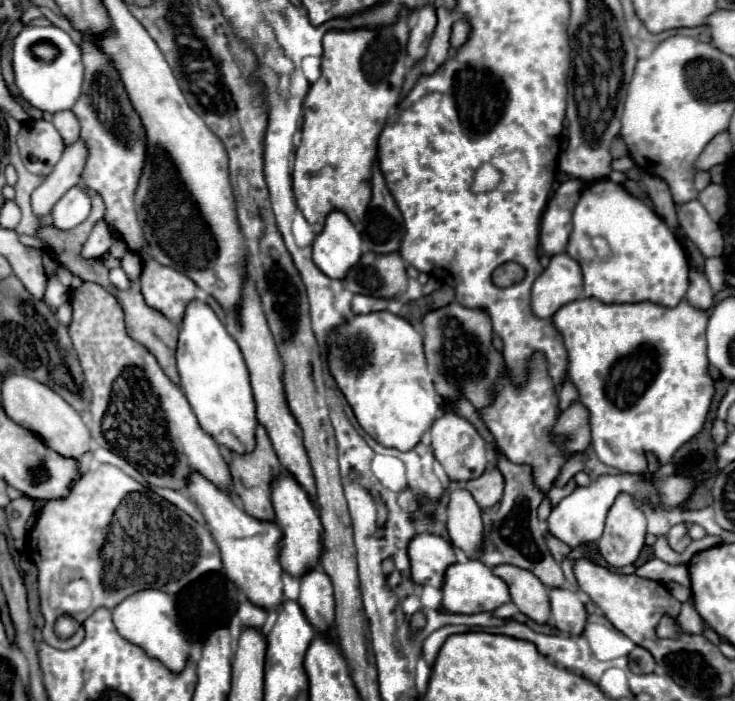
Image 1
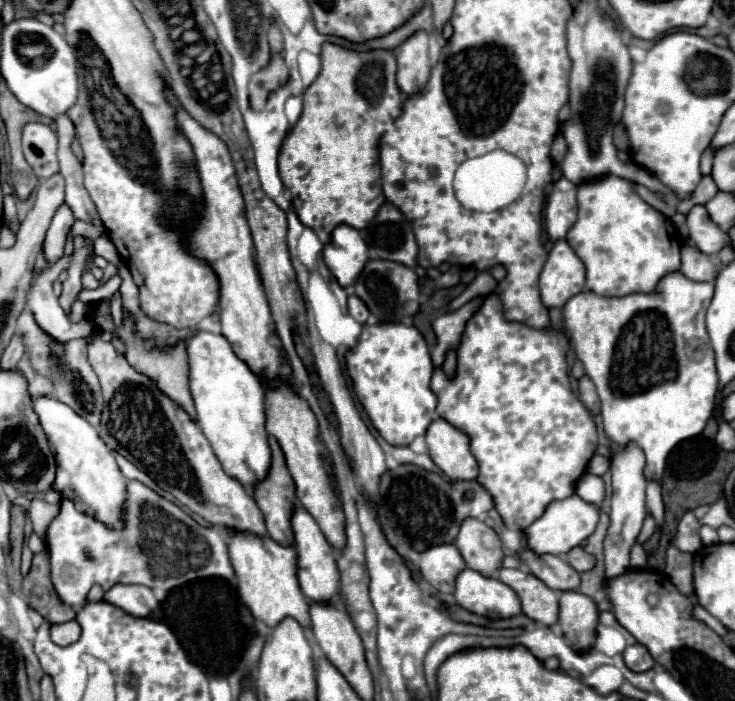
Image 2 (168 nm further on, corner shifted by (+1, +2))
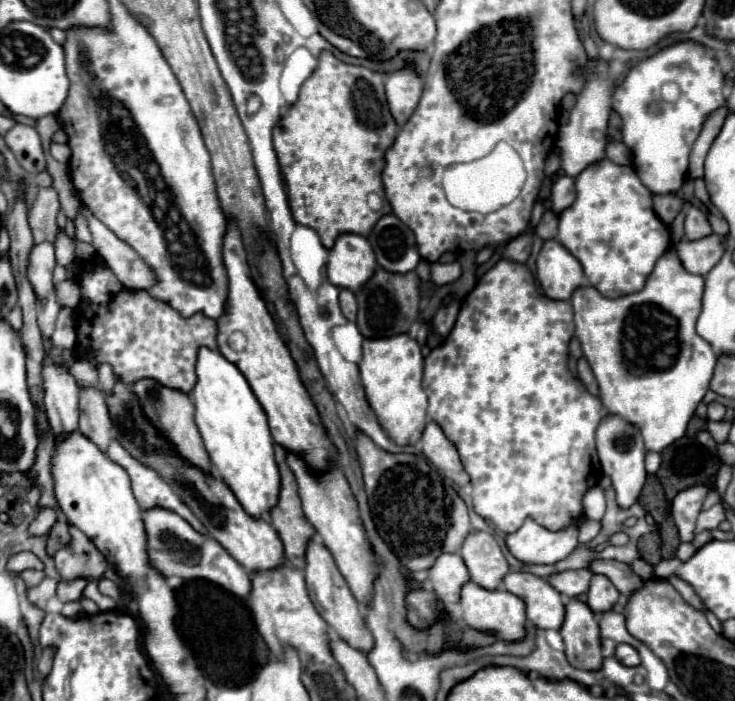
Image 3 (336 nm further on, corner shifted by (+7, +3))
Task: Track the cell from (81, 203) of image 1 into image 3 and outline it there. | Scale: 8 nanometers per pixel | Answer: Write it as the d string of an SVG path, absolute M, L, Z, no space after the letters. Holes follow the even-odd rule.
M41 243L33 247L29 253L29 263L27 263L27 279L39 303L45 303L47 295L53 291L53 269L55 269L53 245Z

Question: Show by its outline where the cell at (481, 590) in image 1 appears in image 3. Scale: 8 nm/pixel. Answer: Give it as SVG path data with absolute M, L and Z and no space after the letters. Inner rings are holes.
M469 581L463 585L461 589L461 617L463 621L483 633L495 633L499 635L497 639L505 641L505 643L513 643L513 641L521 641L525 639L525 603L521 603L521 599L517 599L517 595L509 595L509 591L497 589L497 591L487 591L483 587L477 587L477 583Z

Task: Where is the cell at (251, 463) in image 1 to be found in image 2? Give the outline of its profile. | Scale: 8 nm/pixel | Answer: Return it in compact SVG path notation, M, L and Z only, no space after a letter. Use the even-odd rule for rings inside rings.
M269 436L271 448L271 468L263 480L253 486L253 500L265 518L267 534L279 544L291 544L289 534L289 504L297 504L295 486L287 472L283 452L273 436Z

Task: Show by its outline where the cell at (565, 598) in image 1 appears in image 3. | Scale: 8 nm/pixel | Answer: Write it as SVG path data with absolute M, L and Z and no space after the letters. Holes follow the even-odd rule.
M571 599L567 603L565 621L559 633L565 641L565 655L573 667L587 671L601 669L603 653L599 623L585 603L577 599Z

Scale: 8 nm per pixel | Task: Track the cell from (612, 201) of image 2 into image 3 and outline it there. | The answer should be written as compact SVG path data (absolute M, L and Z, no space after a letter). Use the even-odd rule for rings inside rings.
M607 157L585 167L585 171L581 171L581 175L575 177L575 187L577 187L575 203L559 215L557 241L579 259L589 283L597 291L601 291L601 295L621 297L641 291L657 259L671 247L669 227L663 221L659 221L659 217L653 211L651 191L641 183L631 165L617 165L611 163L611 159Z

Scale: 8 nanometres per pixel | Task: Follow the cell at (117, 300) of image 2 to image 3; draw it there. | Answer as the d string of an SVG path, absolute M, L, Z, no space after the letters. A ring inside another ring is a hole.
M79 207L79 211L87 217L95 247L95 253L111 267L117 279L129 289L149 289L155 285L157 277L153 269L133 251L125 241L121 241L113 231L109 231L99 219L95 219L87 207Z

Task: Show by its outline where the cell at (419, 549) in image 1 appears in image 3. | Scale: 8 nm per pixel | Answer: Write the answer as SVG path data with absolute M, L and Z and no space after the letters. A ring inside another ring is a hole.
M445 553L429 569L429 583L445 605L459 603L461 587L469 581L469 571L457 553Z

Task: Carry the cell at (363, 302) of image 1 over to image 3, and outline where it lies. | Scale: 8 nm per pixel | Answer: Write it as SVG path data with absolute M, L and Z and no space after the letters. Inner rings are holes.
M341 289L341 293L339 293L339 305L341 305L343 315L349 321L357 319L357 299L355 299L355 293L351 293L347 289Z

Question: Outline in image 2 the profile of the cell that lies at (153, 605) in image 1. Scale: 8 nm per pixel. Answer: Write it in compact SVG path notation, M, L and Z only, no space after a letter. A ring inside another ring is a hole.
M117 584L109 592L105 592L105 600L115 604L133 618L147 618L159 606L159 600L147 586Z

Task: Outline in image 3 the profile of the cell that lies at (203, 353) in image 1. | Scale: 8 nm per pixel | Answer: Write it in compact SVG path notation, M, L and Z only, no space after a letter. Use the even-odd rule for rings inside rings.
M201 347L197 359L197 385L191 393L195 403L195 423L205 449L221 481L235 493L241 507L255 519L269 513L279 499L281 475L275 463L273 439L267 415L241 371L219 351Z

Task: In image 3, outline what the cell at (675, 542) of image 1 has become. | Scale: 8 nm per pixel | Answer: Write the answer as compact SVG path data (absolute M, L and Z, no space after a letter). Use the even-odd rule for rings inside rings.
M697 483L693 487L687 487L679 491L671 501L671 515L675 519L675 525L679 529L681 541L693 539L693 527L697 521L697 515L701 513L701 505L709 493L709 487L703 483Z

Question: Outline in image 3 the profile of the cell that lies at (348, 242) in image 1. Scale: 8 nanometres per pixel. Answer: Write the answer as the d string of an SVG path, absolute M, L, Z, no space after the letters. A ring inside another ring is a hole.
M355 233L339 235L327 263L327 277L333 285L357 291L371 279L375 269L377 261L367 237Z

